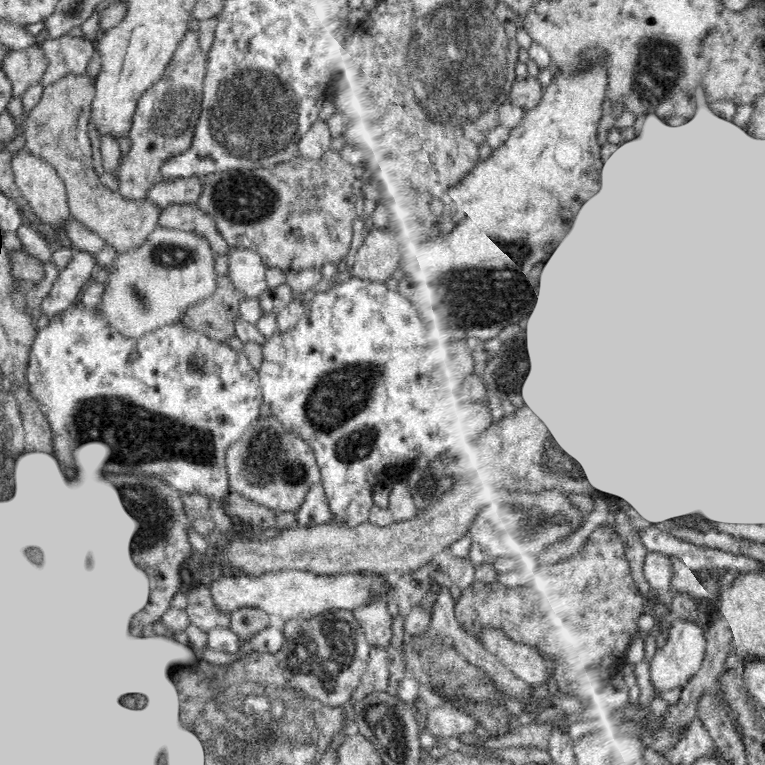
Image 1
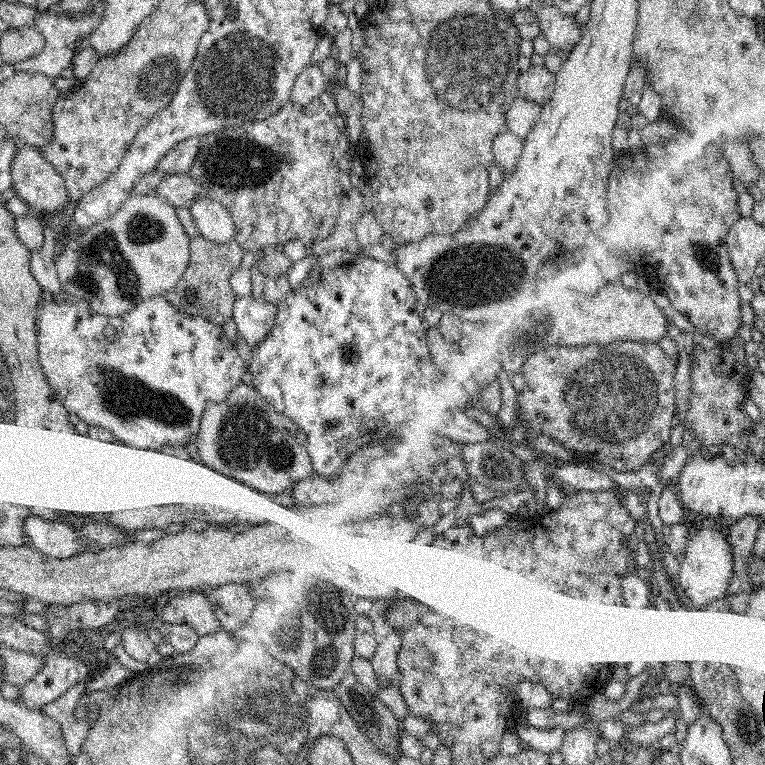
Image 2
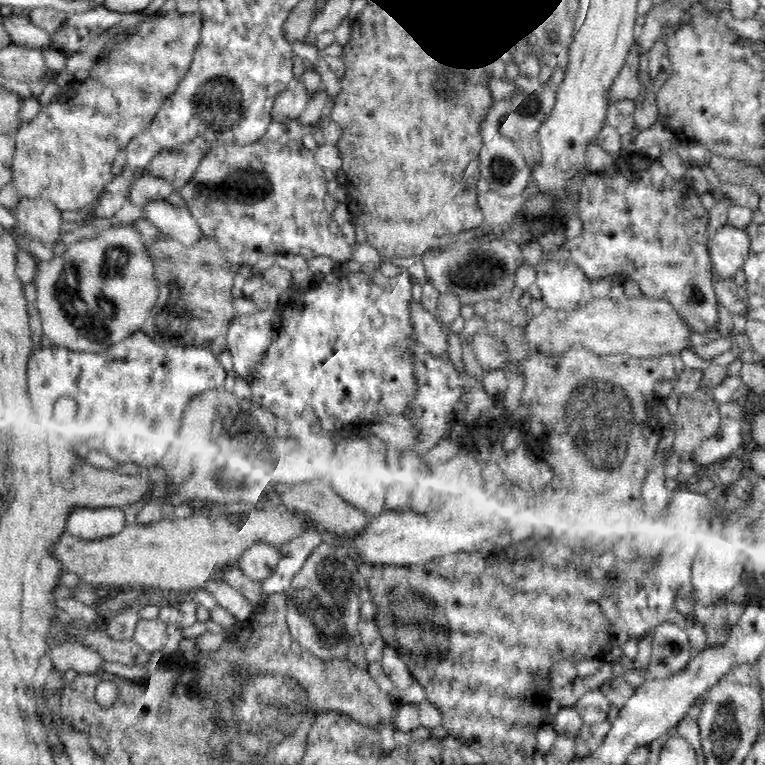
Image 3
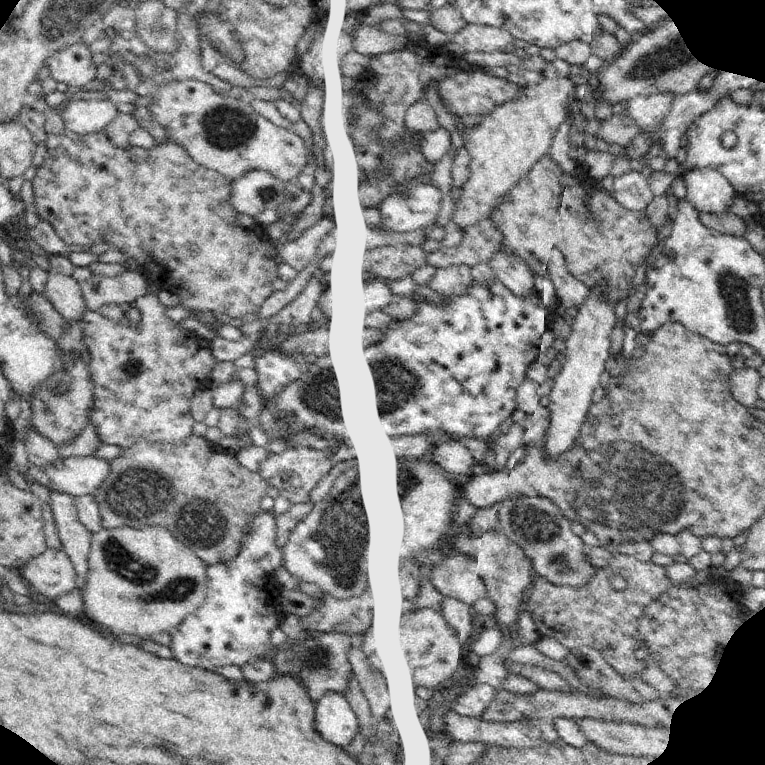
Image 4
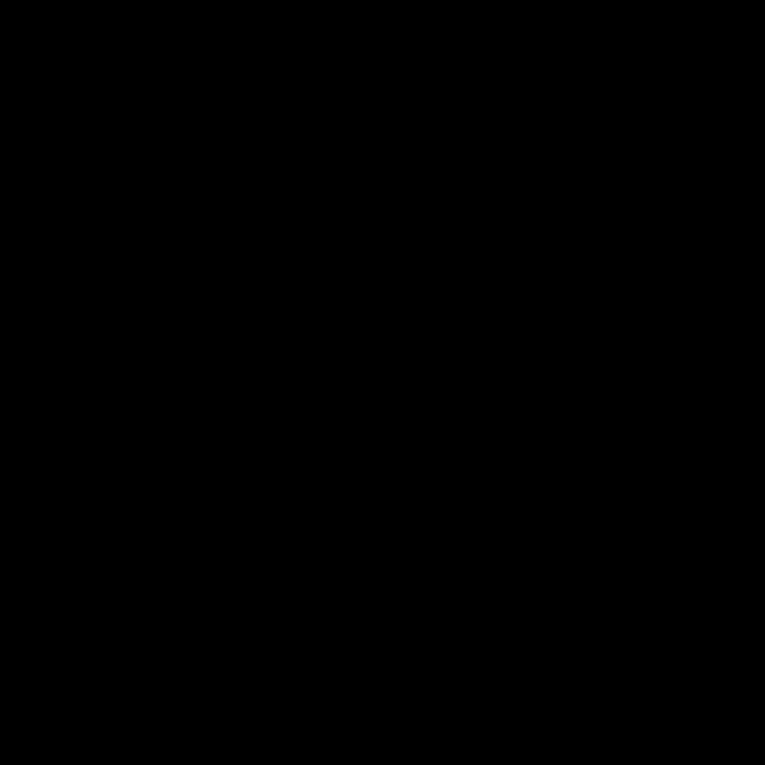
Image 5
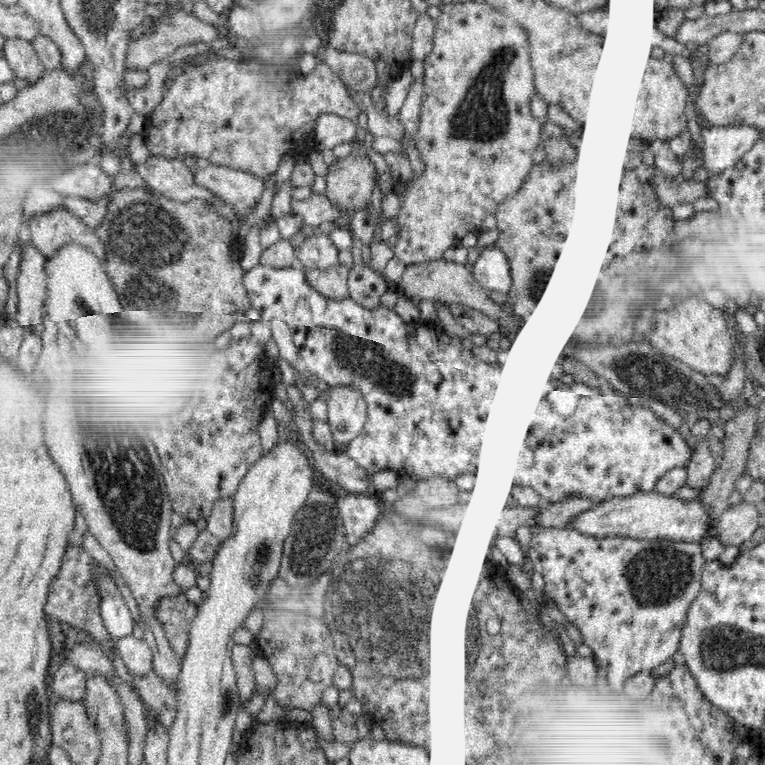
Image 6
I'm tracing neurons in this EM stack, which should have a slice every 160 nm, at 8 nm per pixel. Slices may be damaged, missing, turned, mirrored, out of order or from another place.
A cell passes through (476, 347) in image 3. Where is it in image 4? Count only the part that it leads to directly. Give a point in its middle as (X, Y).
(453, 281)

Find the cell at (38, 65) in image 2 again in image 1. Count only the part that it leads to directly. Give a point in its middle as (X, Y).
(70, 54)

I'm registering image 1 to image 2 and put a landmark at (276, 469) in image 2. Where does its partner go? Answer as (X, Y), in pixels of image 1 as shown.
(294, 489)

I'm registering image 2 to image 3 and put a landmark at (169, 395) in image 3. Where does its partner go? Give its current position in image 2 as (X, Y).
(183, 375)

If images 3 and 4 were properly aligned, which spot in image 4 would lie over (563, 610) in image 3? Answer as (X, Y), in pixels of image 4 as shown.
(681, 360)

